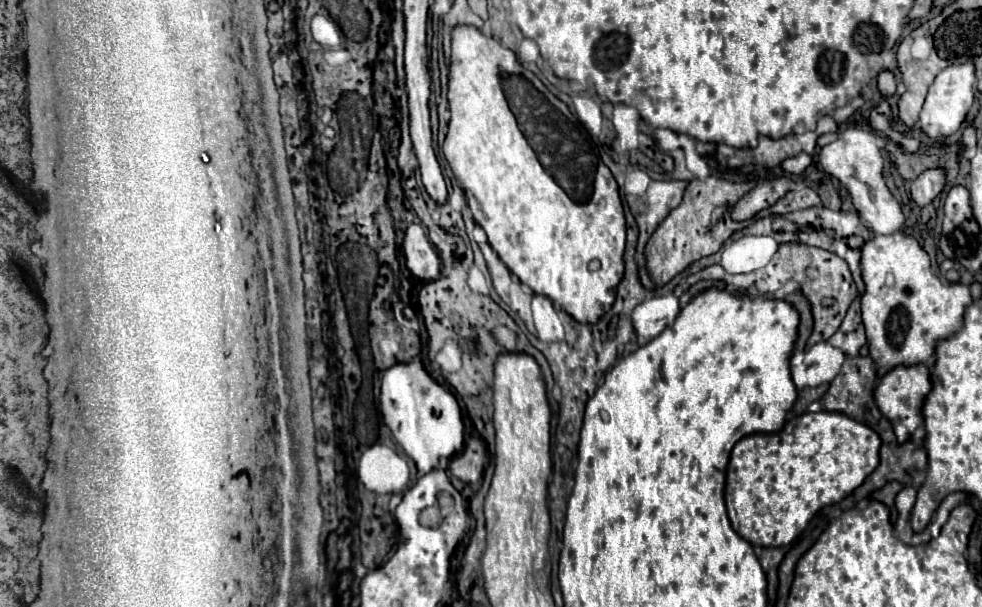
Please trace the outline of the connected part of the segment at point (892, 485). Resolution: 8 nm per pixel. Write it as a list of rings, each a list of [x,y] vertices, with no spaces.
[[[889,482],[889,484],[885,484],[881,490],[877,490],[877,492],[873,492],[871,494],[871,498],[875,498],[875,500],[879,500],[879,502],[883,502],[887,508],[889,508],[889,512],[891,512],[891,522],[895,524],[895,520],[897,520],[897,508],[895,508],[895,496],[901,492],[901,484],[899,482]]]

